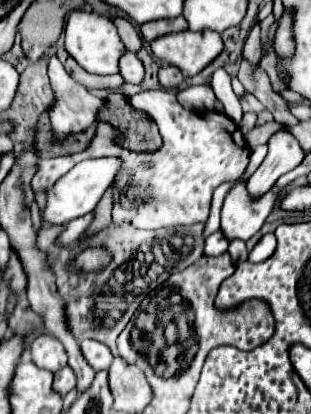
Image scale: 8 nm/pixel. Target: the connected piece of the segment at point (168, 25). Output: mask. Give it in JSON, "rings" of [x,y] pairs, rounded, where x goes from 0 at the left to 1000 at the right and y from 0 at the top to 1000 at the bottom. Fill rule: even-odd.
{"rings":[[[566,41],[566,46],[514,46],[514,51],[489,51],[489,56],[463,56],[450,65],[463,94],[482,104],[521,85],[540,85],[540,80],[572,80],[572,75],[598,75],[605,70],[605,56],[592,41]]]}

